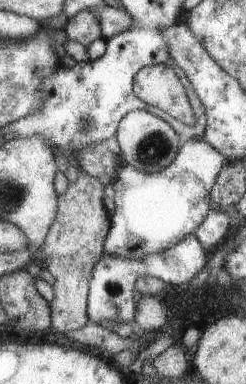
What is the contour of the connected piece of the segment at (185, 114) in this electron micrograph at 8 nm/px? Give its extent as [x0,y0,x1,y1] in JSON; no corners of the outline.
[135,64,197,126]

